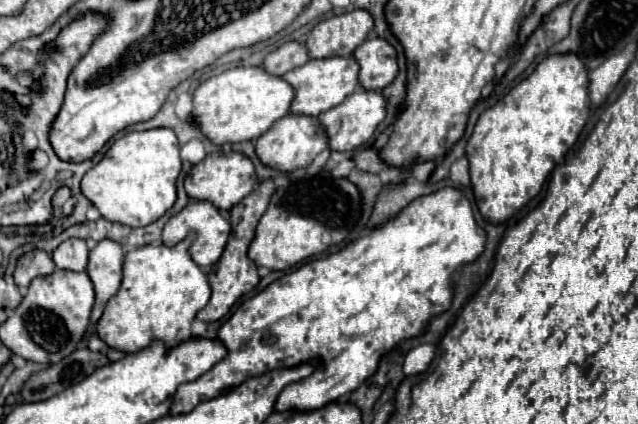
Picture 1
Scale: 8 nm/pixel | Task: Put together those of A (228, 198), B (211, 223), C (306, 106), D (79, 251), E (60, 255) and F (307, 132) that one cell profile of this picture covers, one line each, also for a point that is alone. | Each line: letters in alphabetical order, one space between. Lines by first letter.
A
B
C
D E
F

